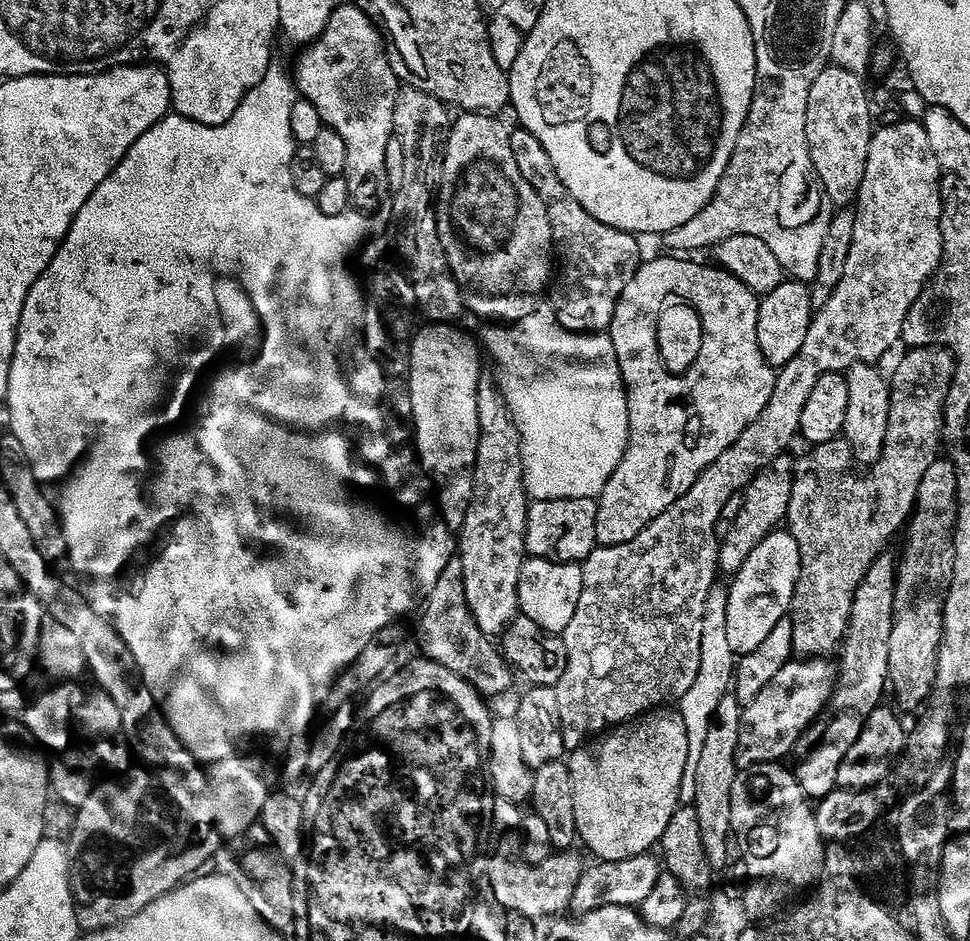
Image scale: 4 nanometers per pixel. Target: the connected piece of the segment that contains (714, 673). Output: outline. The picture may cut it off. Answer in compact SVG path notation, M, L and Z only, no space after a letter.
M717 586L706 598L706 610L702 618L702 642L700 643L700 665L694 686L678 701L682 722L686 722L686 738L690 738L690 758L686 762L686 774L680 787L680 803L688 806L696 799L698 762L702 758L702 746L706 746L706 734L710 732L712 718L722 698L729 695L736 675L738 657L730 650L730 637L726 635L726 614L728 613L728 588Z

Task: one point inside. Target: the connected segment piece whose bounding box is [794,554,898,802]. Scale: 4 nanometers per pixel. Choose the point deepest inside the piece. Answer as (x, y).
(862, 678)

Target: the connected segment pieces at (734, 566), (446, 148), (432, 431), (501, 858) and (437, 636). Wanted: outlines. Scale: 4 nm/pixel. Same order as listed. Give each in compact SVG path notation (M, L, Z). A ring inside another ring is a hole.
M781 453L778 458L764 467L754 477L743 492L743 502L733 526L720 543L719 571L725 575L735 576L745 565L747 558L769 536L777 531L788 517L790 499L793 493L793 478L795 476L795 459L791 455Z
M492 114L457 115L442 148L443 164L444 181L440 188L438 184L440 241L464 291L465 309L492 320L488 322L526 318L538 308L532 296L545 291L553 275L554 245L546 206L518 170L510 128Z
M428 322L425 325L411 337L410 370L406 377L412 399L410 419L416 423L414 452L420 467L434 485L434 496L444 523L458 530L466 522L466 510L470 510L470 498L474 494L480 441L478 386L482 375L481 349L478 344L476 349L475 342L451 323Z
M507 833L501 840L488 862L488 880L486 880L496 903L507 913L531 920L563 915L569 909L574 890L584 869L584 862L581 862L573 851L561 851L543 864L533 865L525 862L523 841L517 833Z
M454 558L442 570L442 578L438 578L438 586L429 594L423 605L424 617L420 620L420 648L425 657L458 674L464 681L476 689L481 696L491 698L500 696L512 684L513 669L496 648L491 639L478 630L478 622L474 622L474 614L470 614L466 602L466 586L462 574L462 562Z

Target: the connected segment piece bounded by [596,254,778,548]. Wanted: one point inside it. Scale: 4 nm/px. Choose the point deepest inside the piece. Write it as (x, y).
(680, 425)

